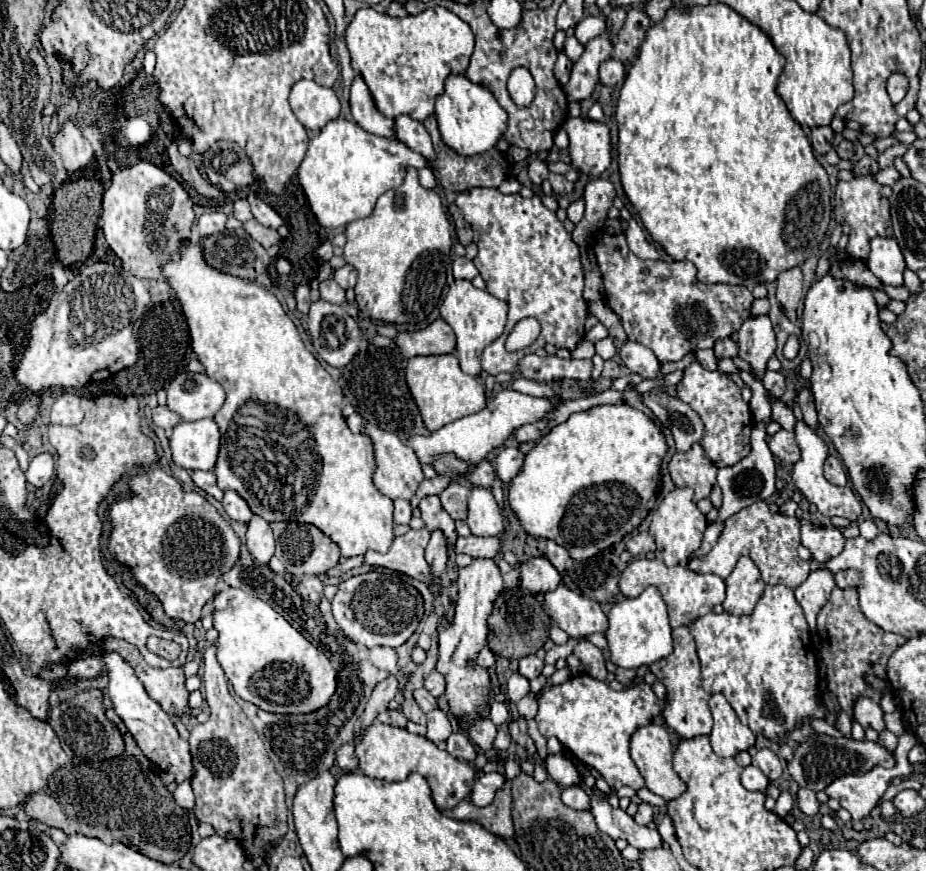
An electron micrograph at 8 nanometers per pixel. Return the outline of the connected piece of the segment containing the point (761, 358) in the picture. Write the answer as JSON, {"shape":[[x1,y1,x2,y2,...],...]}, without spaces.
{"shape":[[768,316,748,318,738,330,738,356,752,368,752,376,762,380,768,360,774,356,776,338]]}

